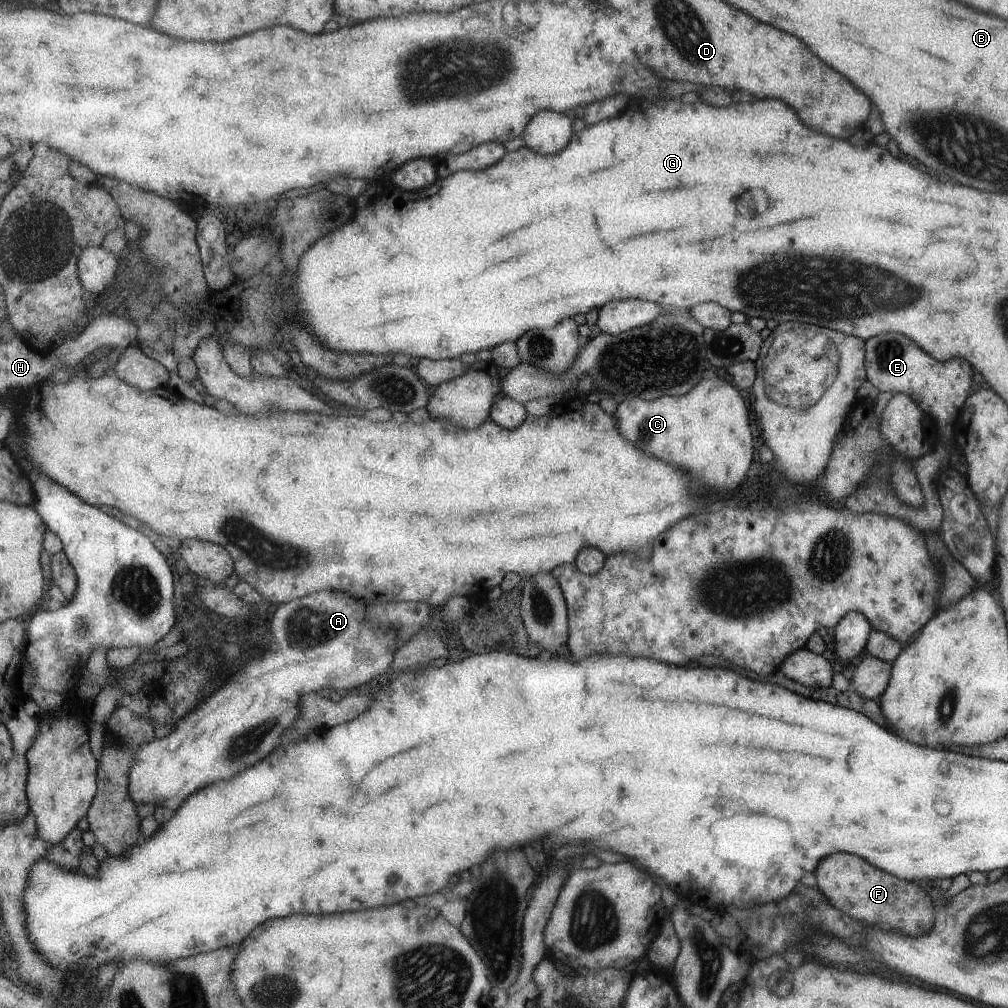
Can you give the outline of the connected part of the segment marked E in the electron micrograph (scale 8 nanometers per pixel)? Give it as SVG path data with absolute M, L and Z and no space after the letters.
M879 333L864 341L864 369L867 371L868 381L878 391L905 393L925 414L932 418L939 430L945 430L947 424L949 424L949 428L953 428L951 422L957 420L960 410L963 408L963 402L966 401L965 394L971 388L971 365L966 360L939 362L913 342L903 346L903 334Z

